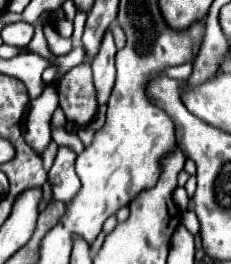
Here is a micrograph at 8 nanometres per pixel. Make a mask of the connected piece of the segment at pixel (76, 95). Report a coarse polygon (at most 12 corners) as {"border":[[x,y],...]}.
{"border":[[91,65],[73,67],[59,83],[69,121],[89,125],[97,111]]}

